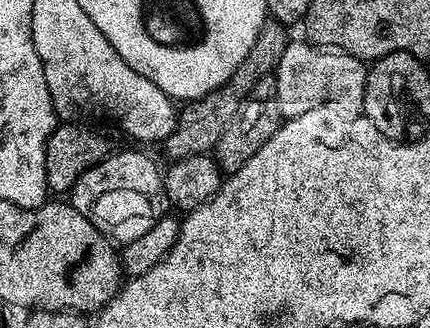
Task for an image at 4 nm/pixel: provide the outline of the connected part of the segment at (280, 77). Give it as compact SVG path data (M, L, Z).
M288 43L285 54L281 54L281 62L273 73L273 99L279 107L280 117L300 116L305 114L305 110L324 106L337 108L348 114L358 113L363 107L368 65L337 48L321 48L318 44L302 43Z

